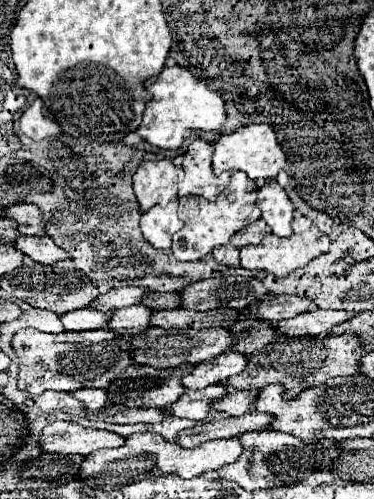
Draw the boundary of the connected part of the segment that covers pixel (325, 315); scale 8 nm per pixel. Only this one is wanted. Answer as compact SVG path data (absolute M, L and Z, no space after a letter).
M313 310L303 312L291 320L277 322L277 328L285 336L327 336L335 326L341 322L347 322L347 318L353 318L355 312L343 312L343 310Z

